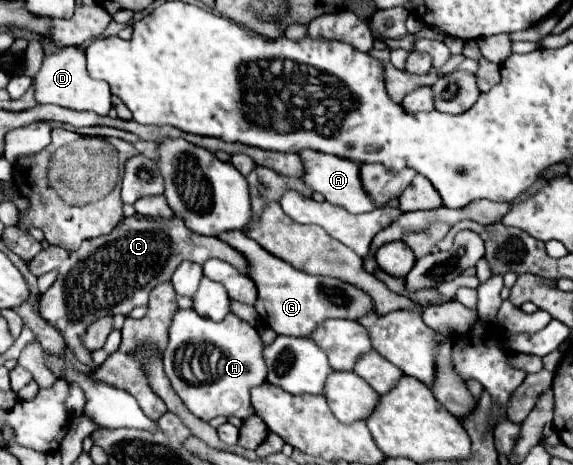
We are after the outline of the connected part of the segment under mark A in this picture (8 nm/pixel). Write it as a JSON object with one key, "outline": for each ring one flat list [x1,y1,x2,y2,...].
{"outline":[[304,150,300,152,300,160,302,160,302,168,304,174,300,176,302,182,312,188,314,192,320,192,328,202,344,206,348,212,352,214,360,214,360,212,370,212,374,210,374,202,366,196,366,192,360,186,360,170,358,164,332,156,332,154,324,154,324,152,316,152,316,150]]}

